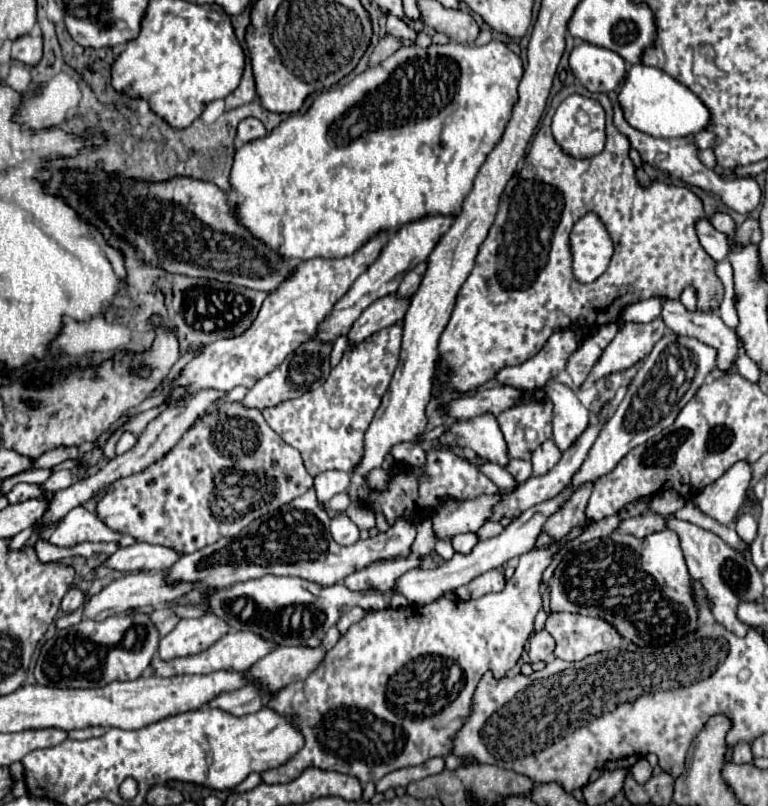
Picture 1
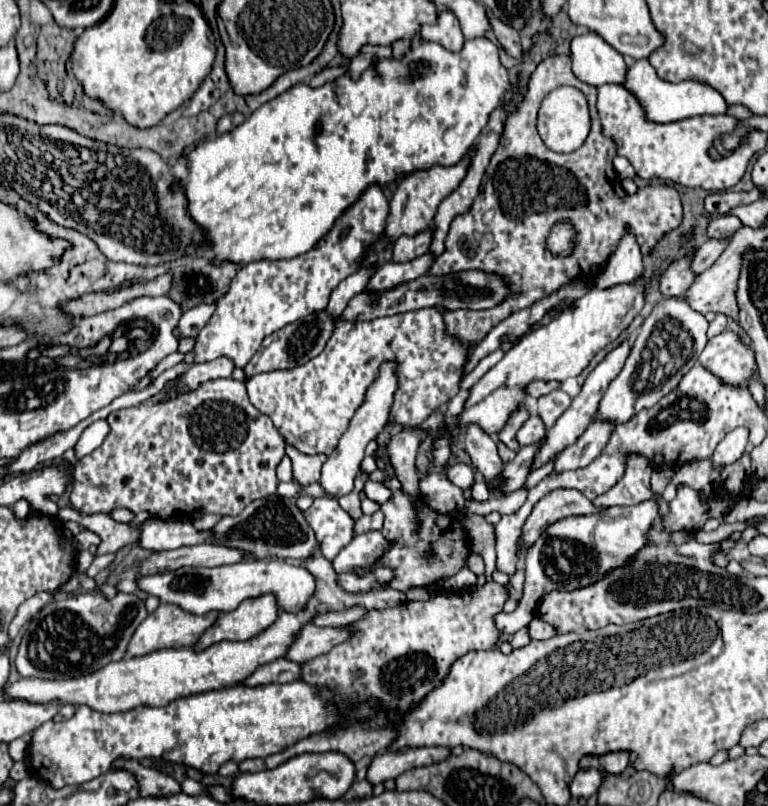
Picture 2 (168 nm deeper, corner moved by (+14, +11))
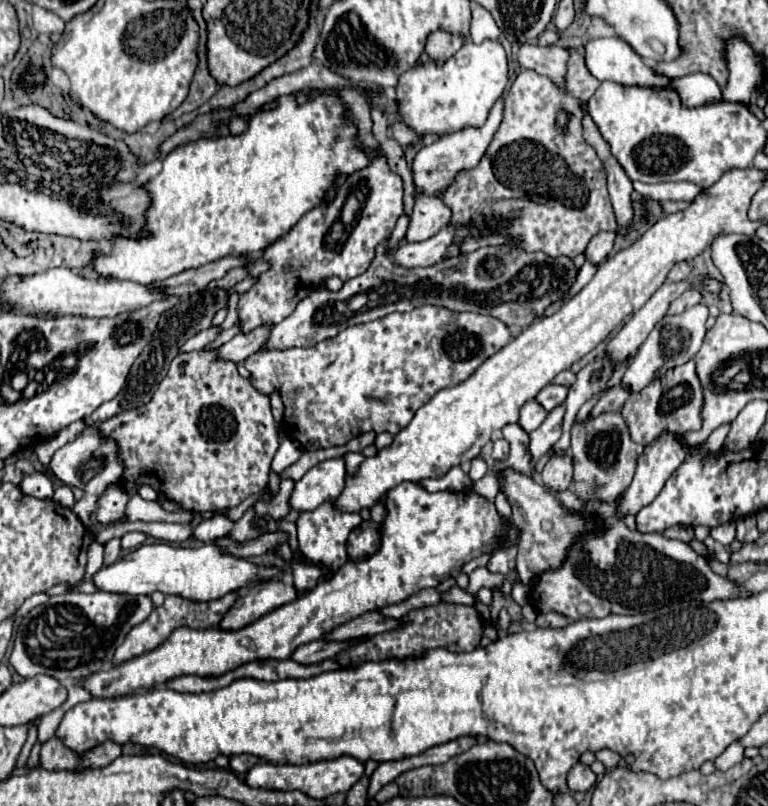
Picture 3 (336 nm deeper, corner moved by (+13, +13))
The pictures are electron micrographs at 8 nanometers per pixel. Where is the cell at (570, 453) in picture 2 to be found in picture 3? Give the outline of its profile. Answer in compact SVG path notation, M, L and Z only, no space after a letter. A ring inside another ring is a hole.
M614 386L610 388L594 406L594 410L590 412L590 418L594 416L600 416L602 412L620 412L622 410L622 404L626 402L628 398L628 390L620 388L620 386Z

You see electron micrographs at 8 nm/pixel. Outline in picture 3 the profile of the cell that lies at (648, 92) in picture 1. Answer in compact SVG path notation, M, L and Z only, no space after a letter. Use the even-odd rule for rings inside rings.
M688 74L670 82L670 88L682 96L682 104L690 104L690 108L698 108L698 104L712 104L714 100L722 100L722 90L716 80L708 74Z

